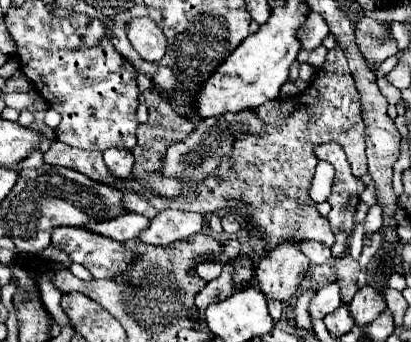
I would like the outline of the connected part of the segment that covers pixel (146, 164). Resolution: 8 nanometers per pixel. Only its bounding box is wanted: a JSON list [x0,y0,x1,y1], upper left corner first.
[133,90,197,174]

